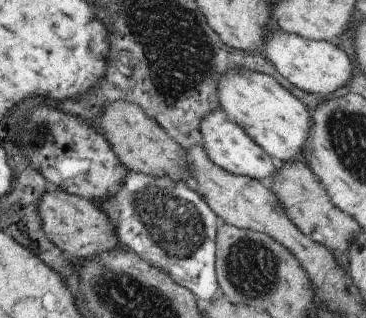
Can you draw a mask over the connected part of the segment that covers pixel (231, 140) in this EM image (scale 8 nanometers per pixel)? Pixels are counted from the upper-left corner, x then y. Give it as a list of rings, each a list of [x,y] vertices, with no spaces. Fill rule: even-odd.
[[[221,109],[205,113],[199,121],[199,132],[203,141],[203,151],[207,158],[227,172],[267,181],[273,178],[277,163],[246,132],[235,123],[227,121]]]

